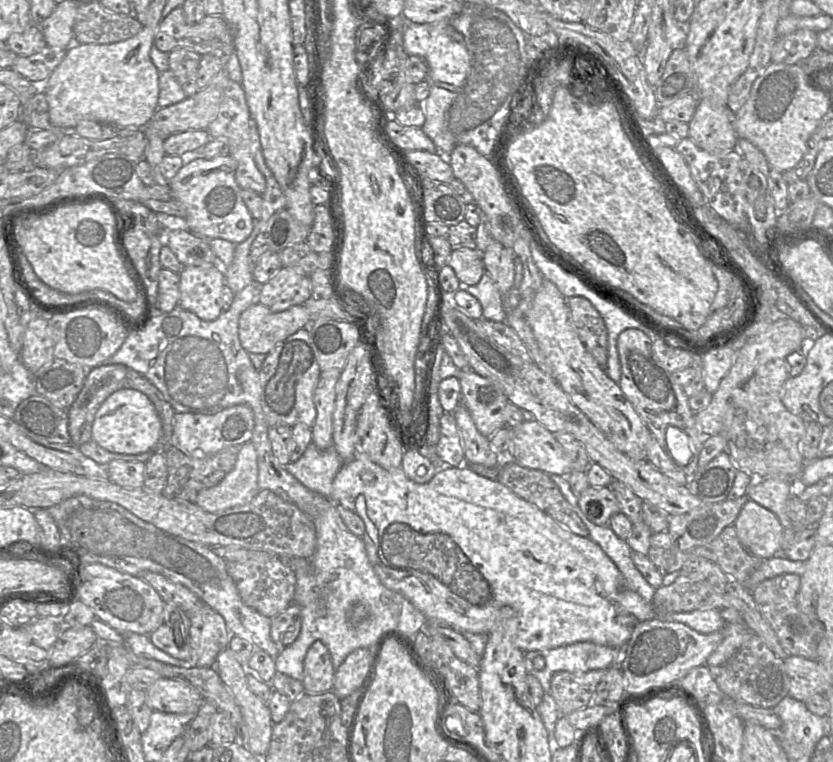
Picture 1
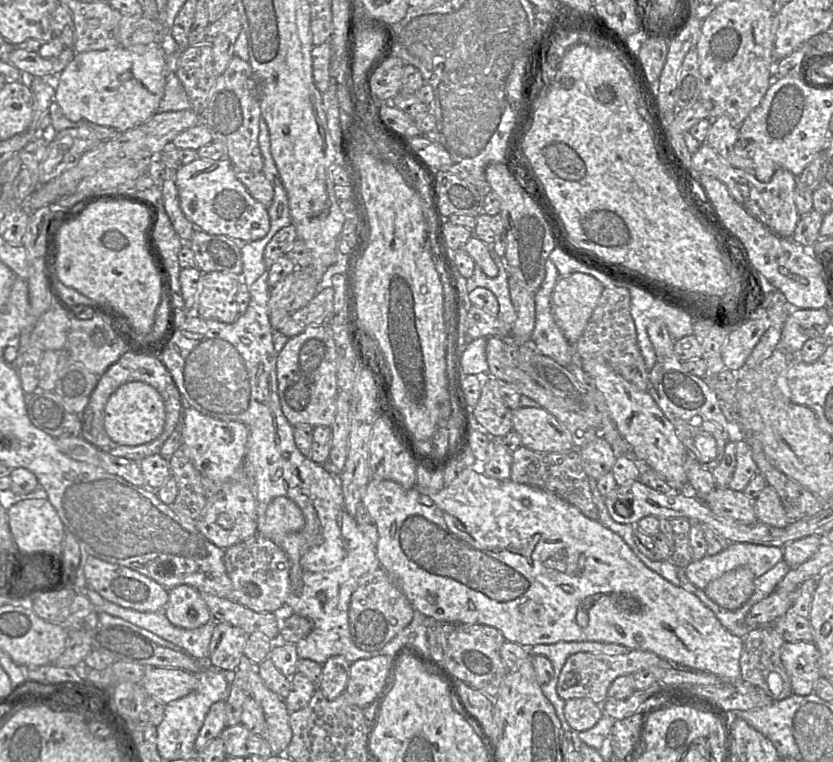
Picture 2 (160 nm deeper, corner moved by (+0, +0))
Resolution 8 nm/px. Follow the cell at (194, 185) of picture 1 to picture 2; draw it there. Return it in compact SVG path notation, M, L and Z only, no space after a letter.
M197 158L177 170L175 183L181 209L197 229L245 242L260 240L269 232L268 209L248 193L237 178L228 158L221 160Z

